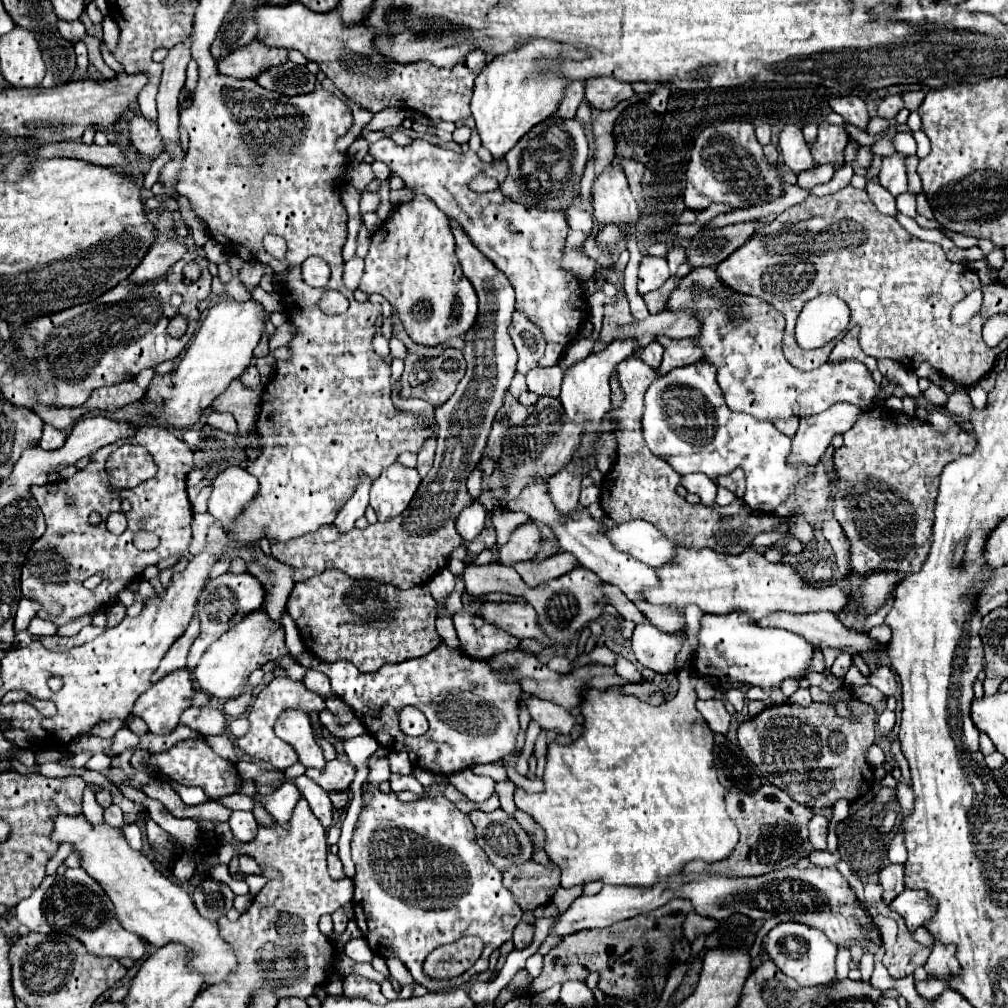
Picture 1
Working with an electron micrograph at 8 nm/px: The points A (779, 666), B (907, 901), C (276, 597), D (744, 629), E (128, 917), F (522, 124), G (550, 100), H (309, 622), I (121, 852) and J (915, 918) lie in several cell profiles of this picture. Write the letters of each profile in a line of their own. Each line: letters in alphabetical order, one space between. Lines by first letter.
A D
B J
C
E I
F G
H

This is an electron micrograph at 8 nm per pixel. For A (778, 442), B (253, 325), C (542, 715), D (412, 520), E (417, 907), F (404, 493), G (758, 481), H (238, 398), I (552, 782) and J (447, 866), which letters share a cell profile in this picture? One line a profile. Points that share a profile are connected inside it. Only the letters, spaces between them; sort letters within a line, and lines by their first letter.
A G
B
C
D
E J
F
H
I

